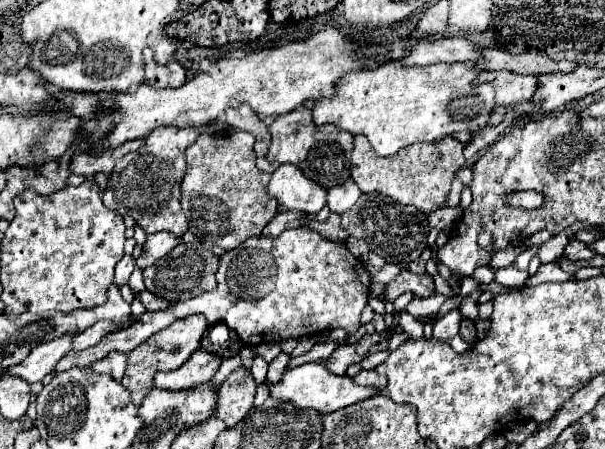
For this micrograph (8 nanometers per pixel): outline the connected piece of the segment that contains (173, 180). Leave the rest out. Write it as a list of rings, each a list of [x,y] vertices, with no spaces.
[[[209,127],[201,129],[155,129],[145,137],[145,145],[135,153],[125,155],[117,161],[109,183],[105,187],[105,203],[117,209],[121,215],[131,215],[135,223],[147,233],[169,231],[177,237],[185,235],[187,219],[181,211],[181,179],[185,173],[185,149],[195,143],[201,133],[207,133]]]

